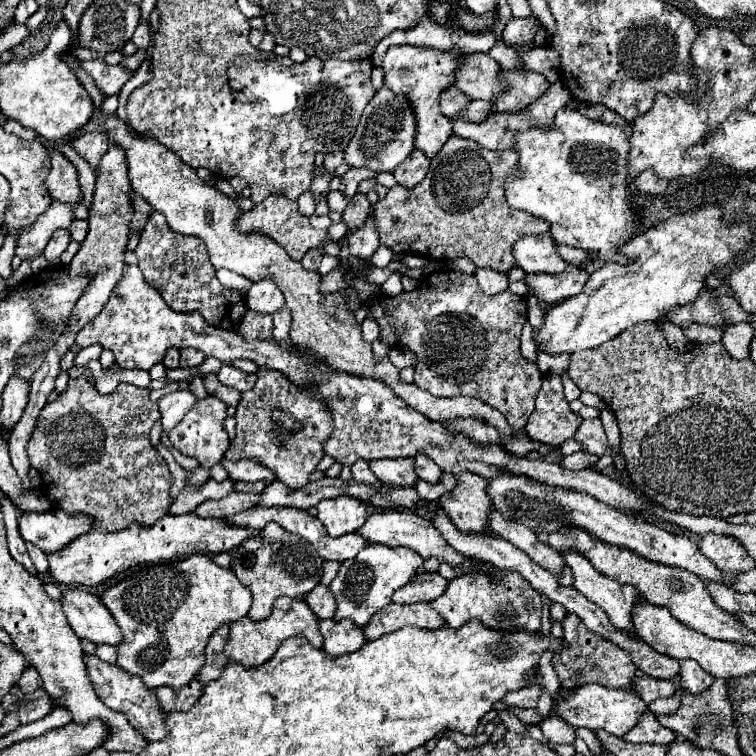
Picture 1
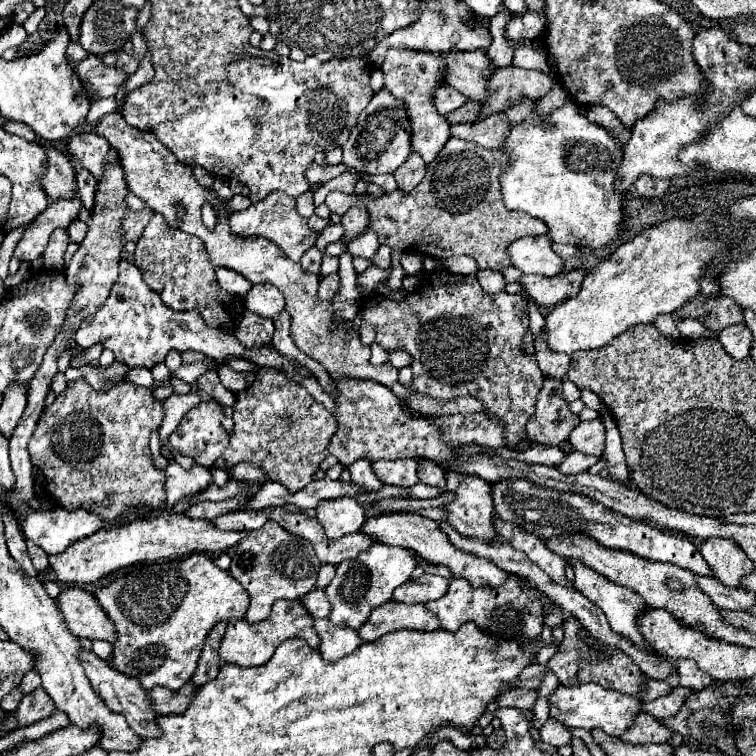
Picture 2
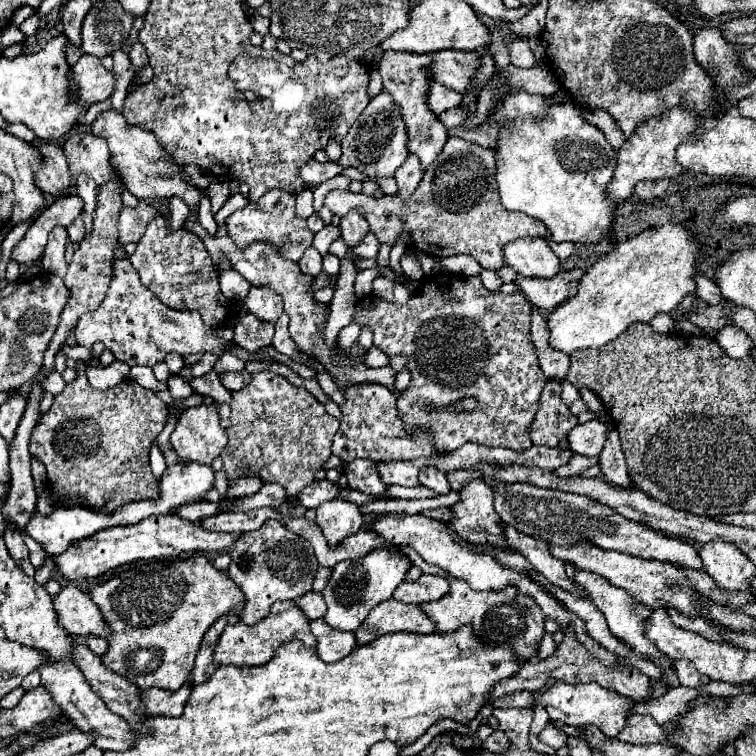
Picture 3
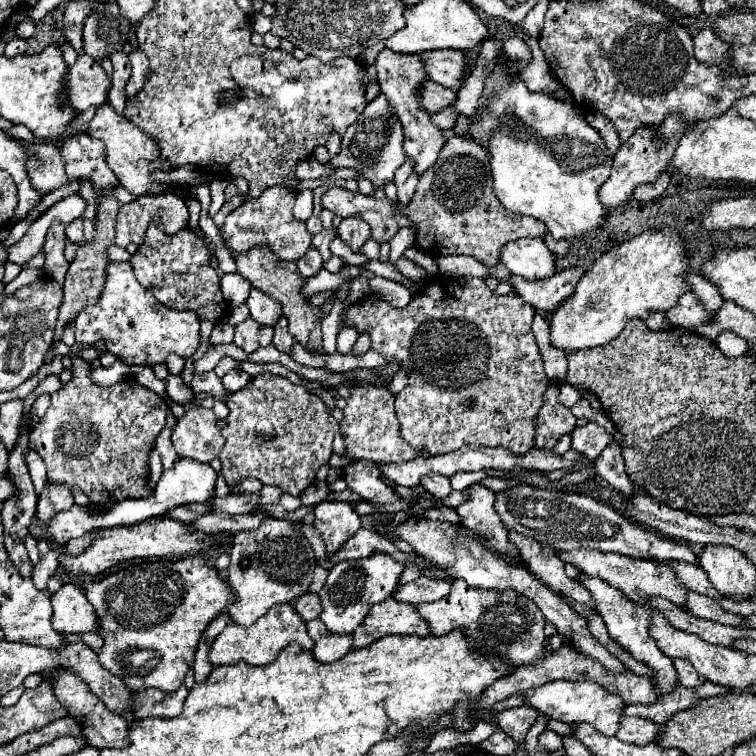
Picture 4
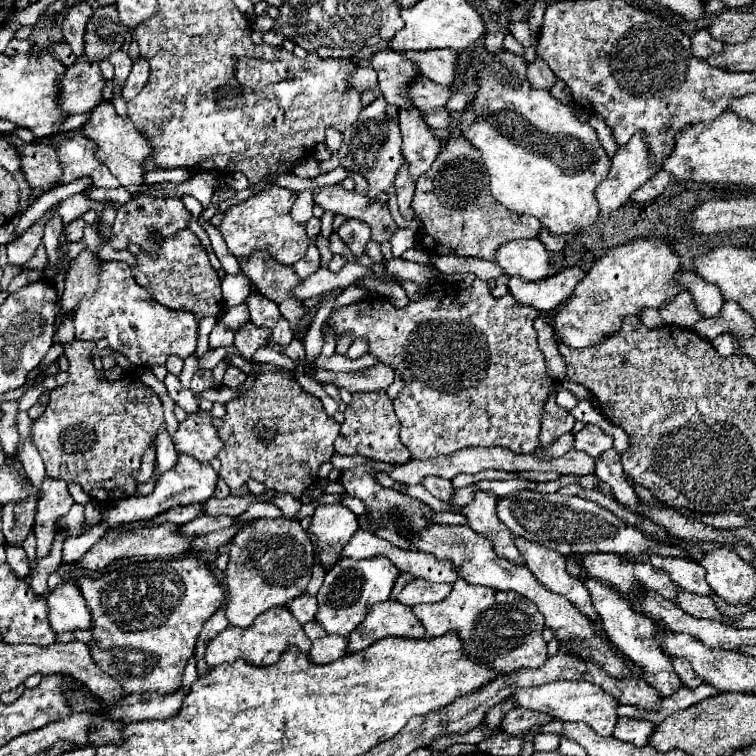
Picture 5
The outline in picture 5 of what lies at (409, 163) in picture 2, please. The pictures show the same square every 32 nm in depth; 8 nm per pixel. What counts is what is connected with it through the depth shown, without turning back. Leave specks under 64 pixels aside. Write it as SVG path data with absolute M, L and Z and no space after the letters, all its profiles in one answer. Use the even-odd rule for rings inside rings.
M400 168L400 172L396 174L394 180L396 186L396 196L398 196L398 206L400 206L400 214L406 220L414 220L414 208L412 208L412 196L414 196L414 180L408 176L408 168Z

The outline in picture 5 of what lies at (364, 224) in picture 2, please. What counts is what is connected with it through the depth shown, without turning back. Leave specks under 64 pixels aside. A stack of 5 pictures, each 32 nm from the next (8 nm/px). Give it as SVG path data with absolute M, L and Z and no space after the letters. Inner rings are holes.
M349 219L346 224L338 228L338 236L342 242L350 248L350 252L360 258L366 256L366 244L370 242L370 228L368 224L360 222L358 219Z

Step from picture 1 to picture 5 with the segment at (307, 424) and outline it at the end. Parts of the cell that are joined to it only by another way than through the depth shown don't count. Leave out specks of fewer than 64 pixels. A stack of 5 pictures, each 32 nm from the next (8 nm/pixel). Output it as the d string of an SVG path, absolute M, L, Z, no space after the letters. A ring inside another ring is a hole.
M290 370L262 372L252 390L226 404L226 414L218 428L224 442L218 452L222 462L218 476L230 486L232 496L250 494L246 482L256 480L266 488L282 488L300 498L316 482L320 464L332 458L340 424L326 416L320 398L300 388Z

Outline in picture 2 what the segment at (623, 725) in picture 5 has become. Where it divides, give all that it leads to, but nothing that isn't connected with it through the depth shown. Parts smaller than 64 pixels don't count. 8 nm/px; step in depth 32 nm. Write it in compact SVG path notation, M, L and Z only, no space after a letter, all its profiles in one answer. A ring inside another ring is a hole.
M636 714L632 726L620 736L622 742L632 742L632 744L648 744L648 742L664 744L670 738L672 732L650 714Z

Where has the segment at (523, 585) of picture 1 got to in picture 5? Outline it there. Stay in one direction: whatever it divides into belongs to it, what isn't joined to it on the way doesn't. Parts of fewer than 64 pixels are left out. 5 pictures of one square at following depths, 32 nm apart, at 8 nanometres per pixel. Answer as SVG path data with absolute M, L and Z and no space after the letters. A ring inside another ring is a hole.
M458 580L450 596L442 602L418 604L412 612L424 626L426 640L456 632L462 640L464 654L476 664L492 666L498 676L512 674L520 668L540 668L546 662L546 644L542 640L544 618L530 600L524 600L516 592L500 592Z

